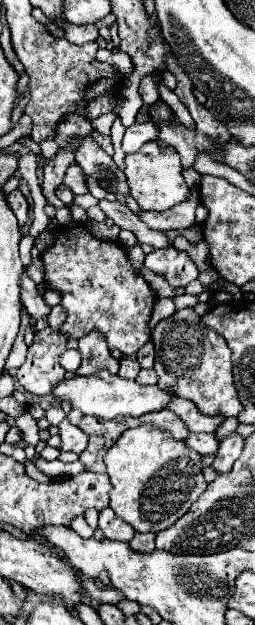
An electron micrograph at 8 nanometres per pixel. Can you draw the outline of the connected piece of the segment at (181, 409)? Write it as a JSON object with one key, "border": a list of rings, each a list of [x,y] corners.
{"border":[[[175,396],[167,404],[167,410],[177,414],[189,432],[215,432],[215,428],[223,422],[223,416],[203,416],[195,408],[195,404],[191,404],[189,400],[179,400]]]}

